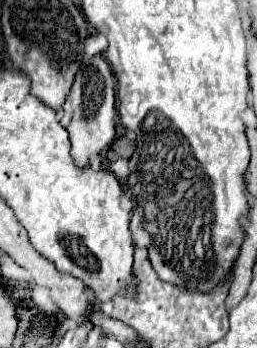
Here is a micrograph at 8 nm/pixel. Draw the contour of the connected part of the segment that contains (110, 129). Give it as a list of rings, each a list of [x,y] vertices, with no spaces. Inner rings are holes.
[[[101,56],[85,58],[83,64],[79,66],[75,78],[79,78],[79,82],[83,78],[87,92],[75,92],[75,82],[73,82],[71,92],[63,104],[61,124],[69,132],[73,160],[77,162],[77,166],[85,166],[85,164],[89,164],[91,154],[103,152],[105,148],[109,148],[111,140],[115,138],[115,116],[117,116],[117,112],[115,112],[115,88],[117,88],[117,80],[111,72],[111,66]]]

